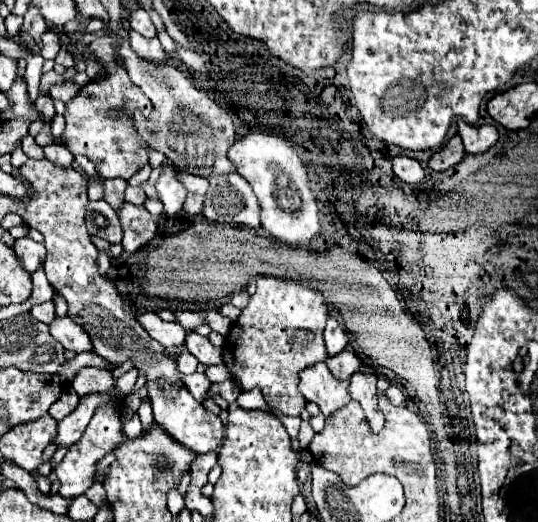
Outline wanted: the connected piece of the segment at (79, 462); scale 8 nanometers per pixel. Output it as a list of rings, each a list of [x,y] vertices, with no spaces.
[[[110,404],[110,406],[102,406],[96,410],[96,414],[92,416],[84,436],[80,438],[80,442],[76,442],[76,446],[70,446],[66,456],[62,458],[60,464],[56,464],[54,474],[58,476],[60,482],[60,496],[62,498],[74,498],[84,494],[92,484],[94,484],[94,464],[108,452],[112,452],[120,442],[122,442],[122,424],[118,420],[118,410],[120,404]]]

